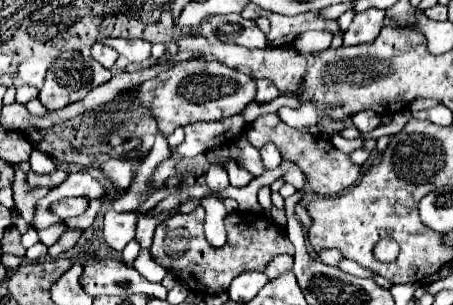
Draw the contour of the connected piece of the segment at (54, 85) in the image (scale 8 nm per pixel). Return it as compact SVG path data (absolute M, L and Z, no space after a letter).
M61 54L47 70L39 100L45 104L77 102L83 100L91 88L105 84L111 76L111 70L103 68L93 58L69 58L69 54Z

